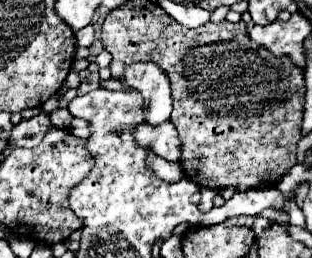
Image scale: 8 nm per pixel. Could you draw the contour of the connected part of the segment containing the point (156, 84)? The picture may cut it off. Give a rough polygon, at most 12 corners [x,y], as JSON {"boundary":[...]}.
{"boundary":[[153,62],[131,64],[121,82],[145,98],[147,124],[171,116],[167,74]]}

